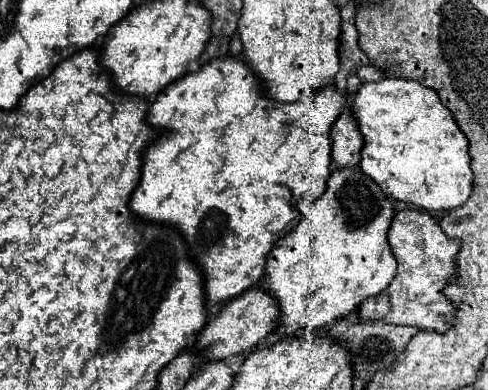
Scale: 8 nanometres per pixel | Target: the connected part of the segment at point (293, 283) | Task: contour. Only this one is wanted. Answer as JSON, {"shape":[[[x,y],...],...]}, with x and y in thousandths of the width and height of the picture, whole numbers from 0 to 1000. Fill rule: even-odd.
{"shape":[[[736,426],[686,436],[670,462],[666,497],[645,518],[621,508],[609,521],[609,533],[621,544],[621,564],[568,621],[555,662],[547,662],[547,692],[535,723],[535,738],[555,749],[572,779],[568,841],[559,851],[588,862],[605,856],[613,841],[670,836],[674,826],[727,800],[744,769],[785,749],[814,692],[814,667],[793,621],[797,574],[809,544],[777,477],[768,477],[768,467],[752,456]]]}

